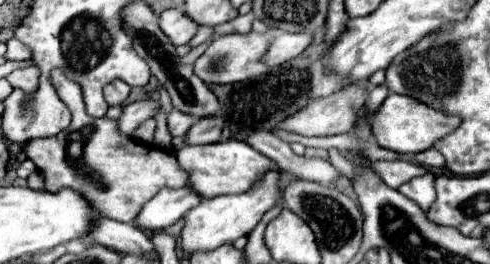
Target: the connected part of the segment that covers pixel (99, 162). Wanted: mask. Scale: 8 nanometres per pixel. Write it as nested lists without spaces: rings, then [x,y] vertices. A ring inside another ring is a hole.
[[[59,70],[53,72],[53,82],[59,88],[69,88],[61,94],[61,100],[69,106],[73,120],[67,130],[59,136],[33,140],[25,144],[27,158],[35,162],[45,180],[45,190],[59,192],[61,188],[71,188],[85,196],[89,206],[107,218],[119,222],[133,222],[145,202],[149,202],[161,188],[181,188],[187,184],[187,174],[179,168],[175,156],[155,146],[139,144],[131,136],[123,136],[117,130],[119,120],[113,118],[91,118],[83,108],[79,86],[67,80]]]

